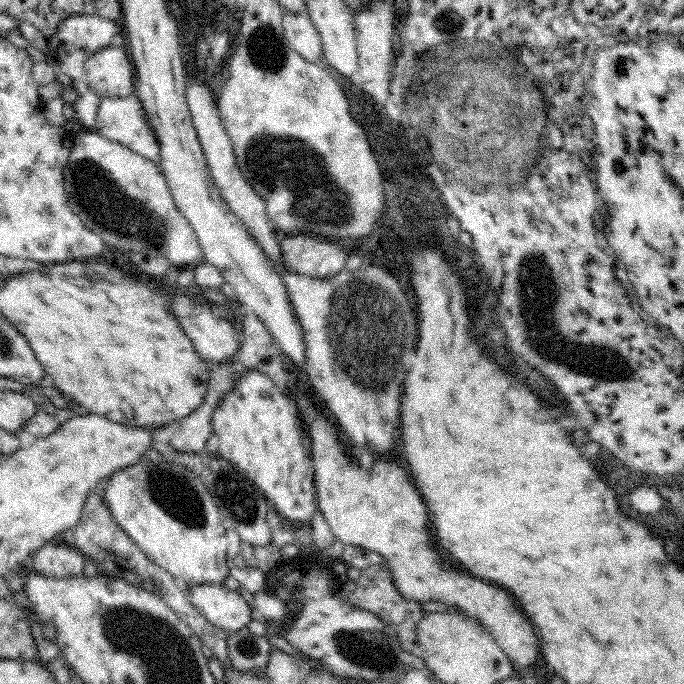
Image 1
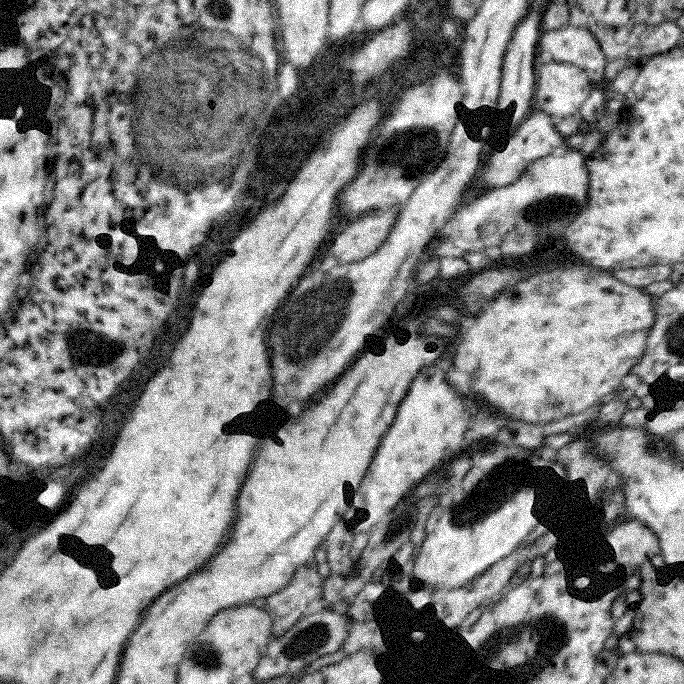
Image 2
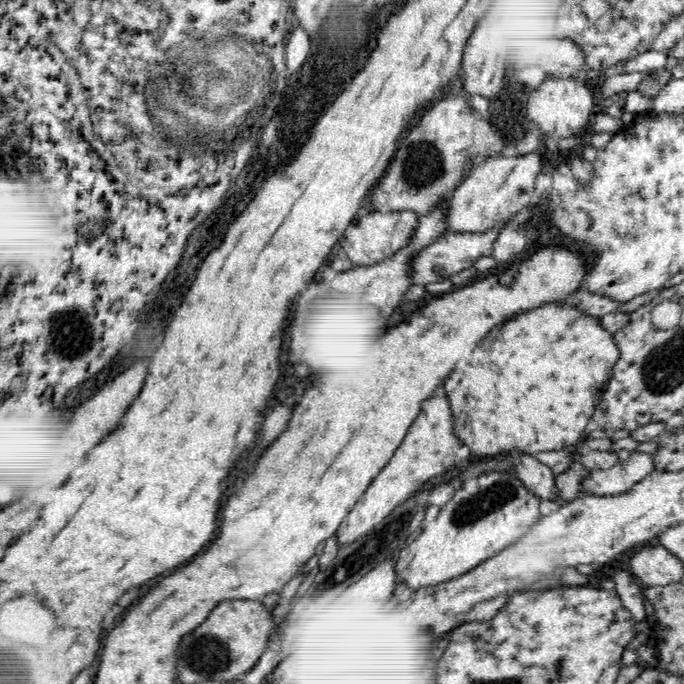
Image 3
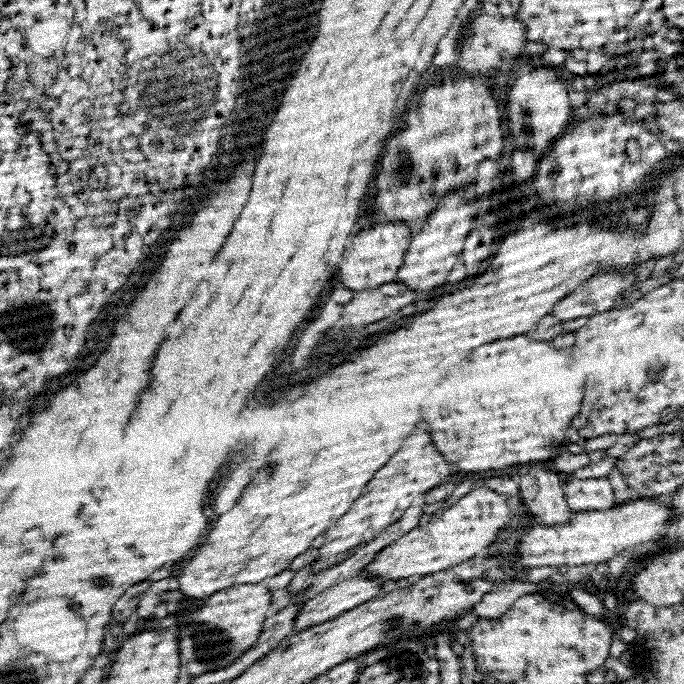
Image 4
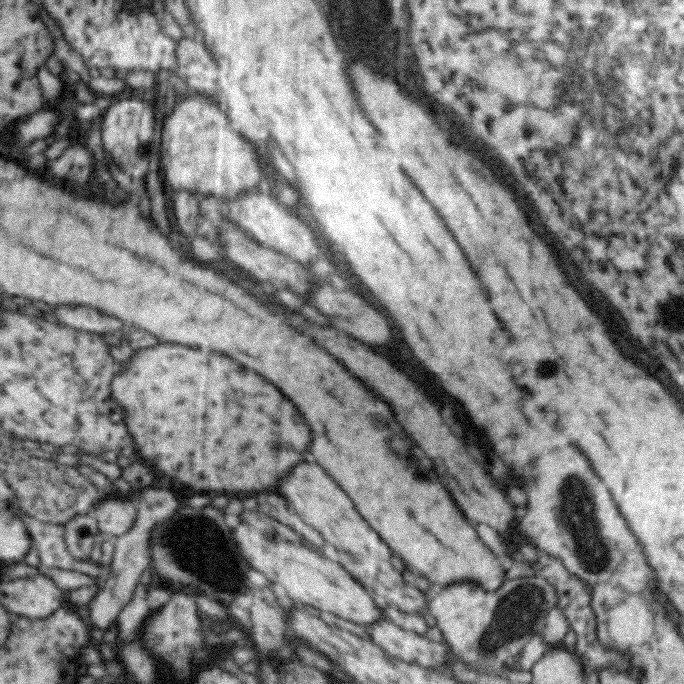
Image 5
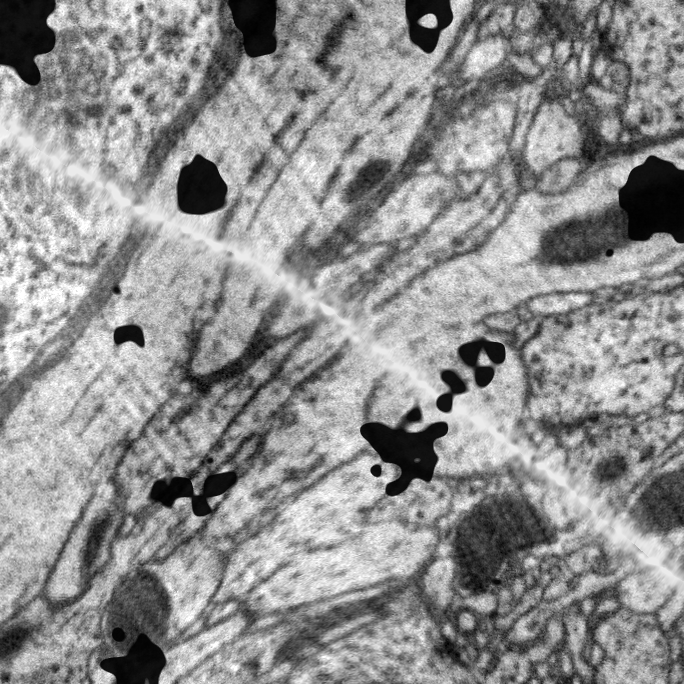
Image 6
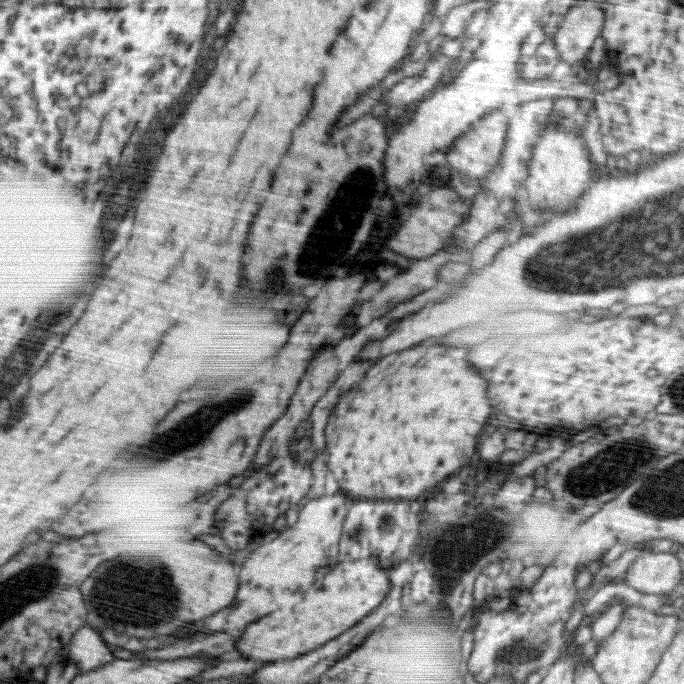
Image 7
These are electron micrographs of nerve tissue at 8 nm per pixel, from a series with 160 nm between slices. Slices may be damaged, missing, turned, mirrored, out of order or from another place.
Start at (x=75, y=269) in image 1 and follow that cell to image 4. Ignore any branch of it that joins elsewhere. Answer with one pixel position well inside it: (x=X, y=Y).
(x=516, y=402)

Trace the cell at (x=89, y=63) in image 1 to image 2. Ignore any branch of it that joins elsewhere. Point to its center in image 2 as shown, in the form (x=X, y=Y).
(x=562, y=87)

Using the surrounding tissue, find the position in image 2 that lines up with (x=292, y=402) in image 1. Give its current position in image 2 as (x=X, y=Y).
(x=390, y=379)

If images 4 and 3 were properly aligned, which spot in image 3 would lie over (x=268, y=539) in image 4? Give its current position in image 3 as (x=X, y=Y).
(x=263, y=544)

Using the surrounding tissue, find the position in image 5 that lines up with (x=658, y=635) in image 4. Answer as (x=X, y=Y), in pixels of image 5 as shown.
(x=48, y=642)

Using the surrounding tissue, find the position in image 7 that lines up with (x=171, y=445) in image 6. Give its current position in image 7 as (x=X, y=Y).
(x=172, y=469)

